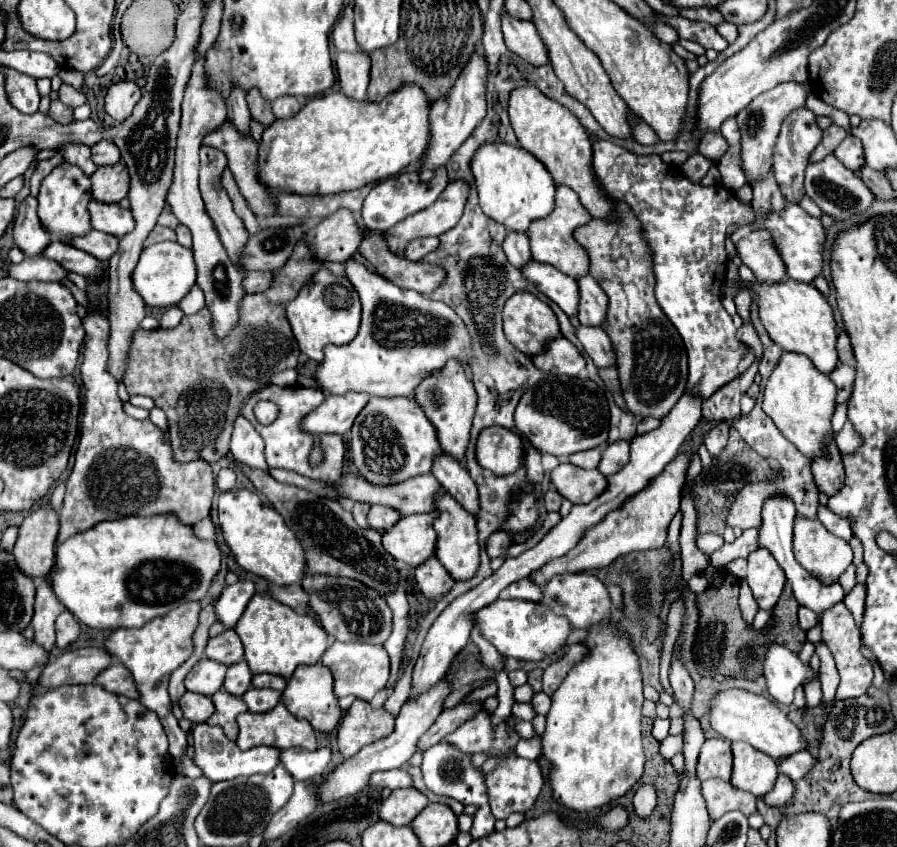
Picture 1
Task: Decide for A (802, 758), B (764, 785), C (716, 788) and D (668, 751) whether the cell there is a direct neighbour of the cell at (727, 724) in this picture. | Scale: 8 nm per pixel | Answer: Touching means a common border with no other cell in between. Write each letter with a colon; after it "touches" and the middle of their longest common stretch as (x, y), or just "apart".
A: touches (791, 753)
B: touches (756, 748)
C: apart
D: apart

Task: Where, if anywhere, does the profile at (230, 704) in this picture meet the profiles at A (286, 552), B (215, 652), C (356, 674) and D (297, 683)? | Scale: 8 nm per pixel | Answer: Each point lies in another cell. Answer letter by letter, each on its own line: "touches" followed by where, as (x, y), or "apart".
A: apart
B: apart
C: apart
D: apart

